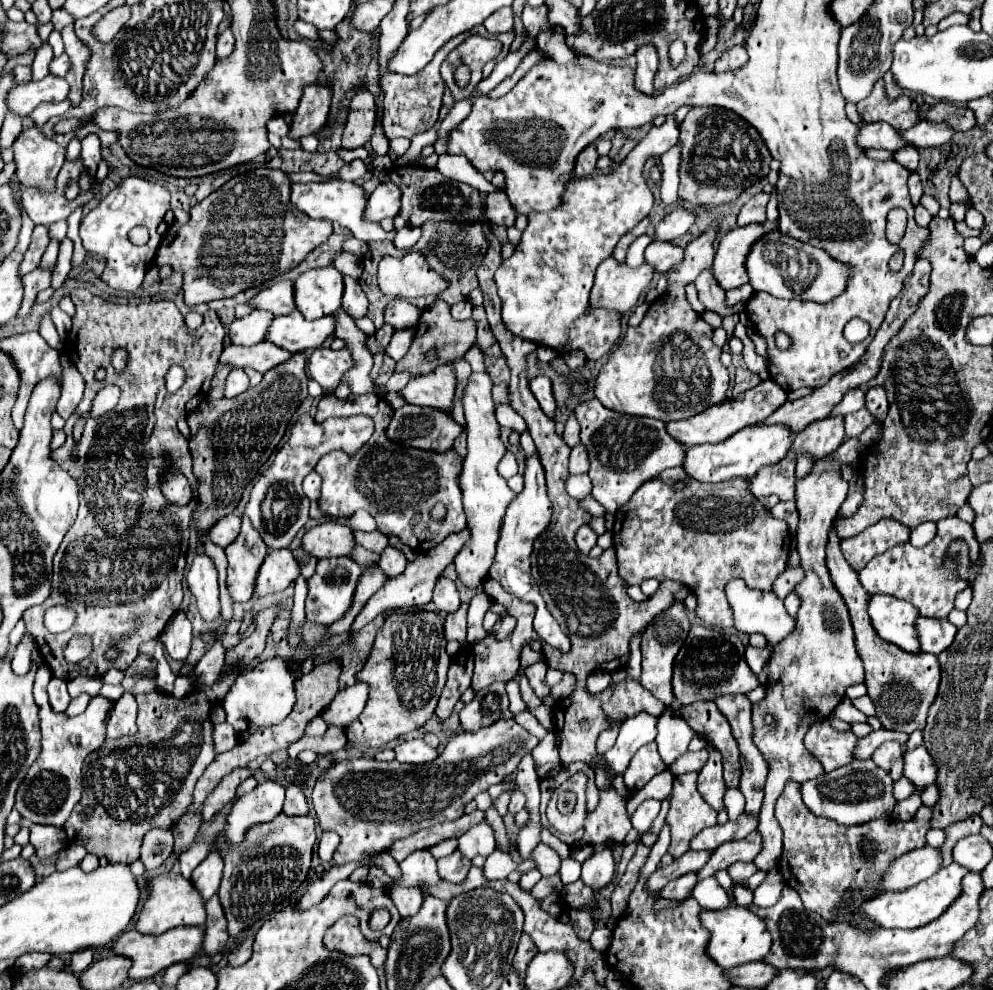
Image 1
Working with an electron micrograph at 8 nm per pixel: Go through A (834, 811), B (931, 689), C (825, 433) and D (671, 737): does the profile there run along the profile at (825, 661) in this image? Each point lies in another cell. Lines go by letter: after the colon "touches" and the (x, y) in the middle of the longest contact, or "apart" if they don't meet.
A: touches (812, 778)
B: touches (845, 603)
C: touches (831, 451)
D: apart

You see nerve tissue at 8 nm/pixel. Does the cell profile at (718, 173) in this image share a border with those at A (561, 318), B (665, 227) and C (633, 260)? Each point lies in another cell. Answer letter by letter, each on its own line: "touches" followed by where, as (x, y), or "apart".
A: touches (678, 133)
B: touches (687, 205)
C: apart

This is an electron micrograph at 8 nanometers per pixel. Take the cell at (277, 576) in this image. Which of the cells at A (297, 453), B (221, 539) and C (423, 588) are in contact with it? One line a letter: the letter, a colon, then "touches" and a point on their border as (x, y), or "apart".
A: touches (278, 549)
B: apart
C: apart

